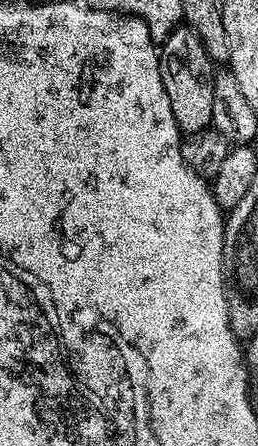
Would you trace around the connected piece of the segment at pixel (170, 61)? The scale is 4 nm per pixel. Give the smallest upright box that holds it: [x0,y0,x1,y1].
[160,24,215,135]

